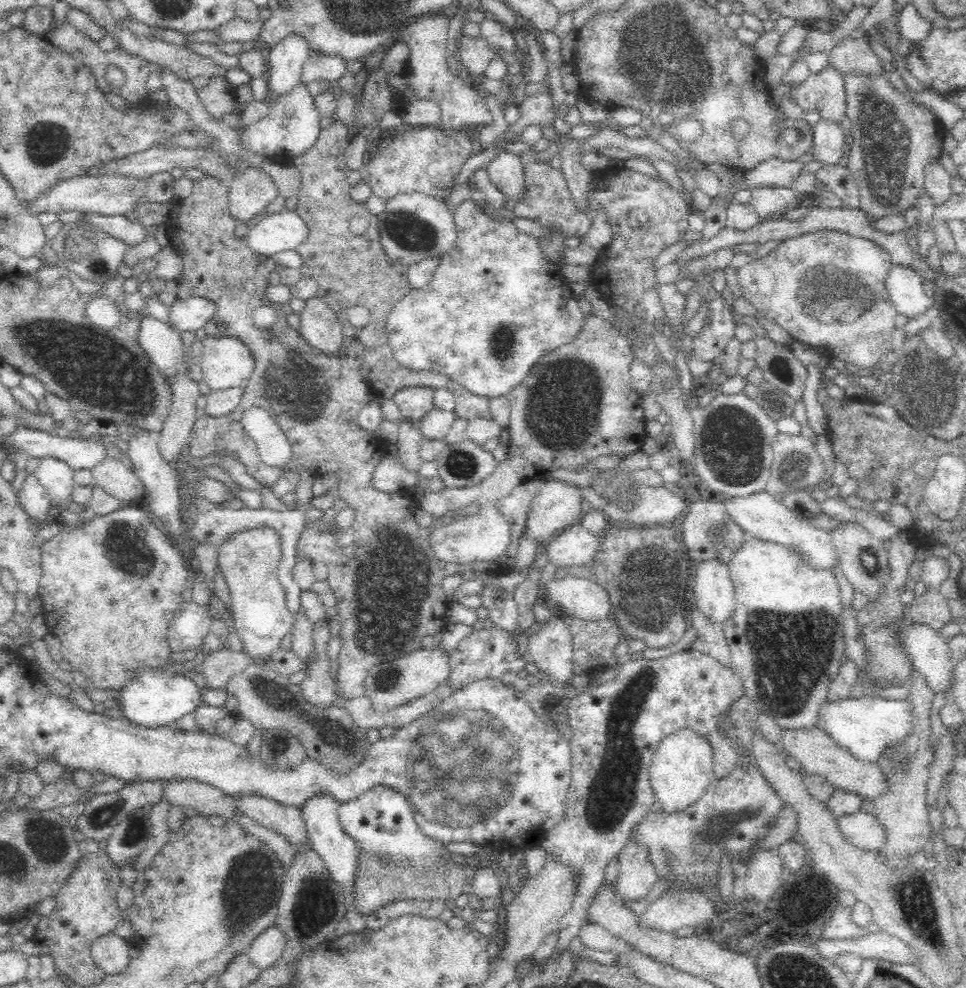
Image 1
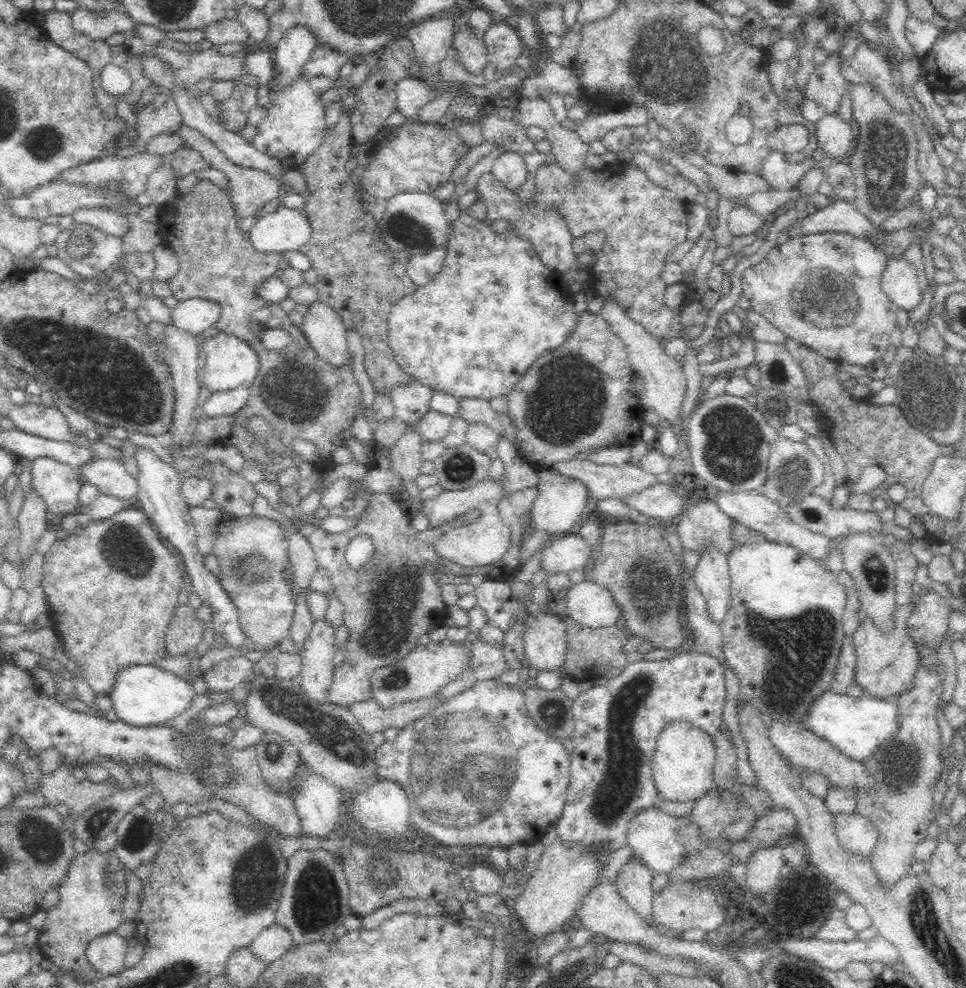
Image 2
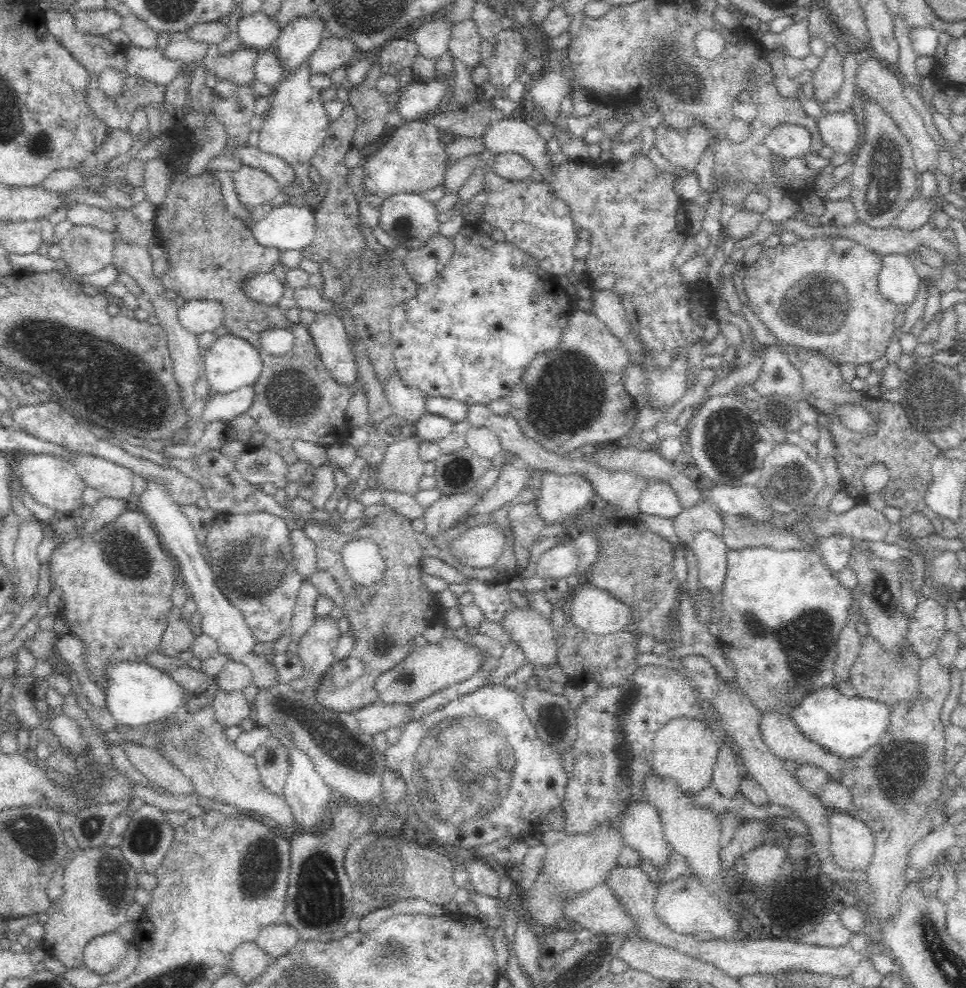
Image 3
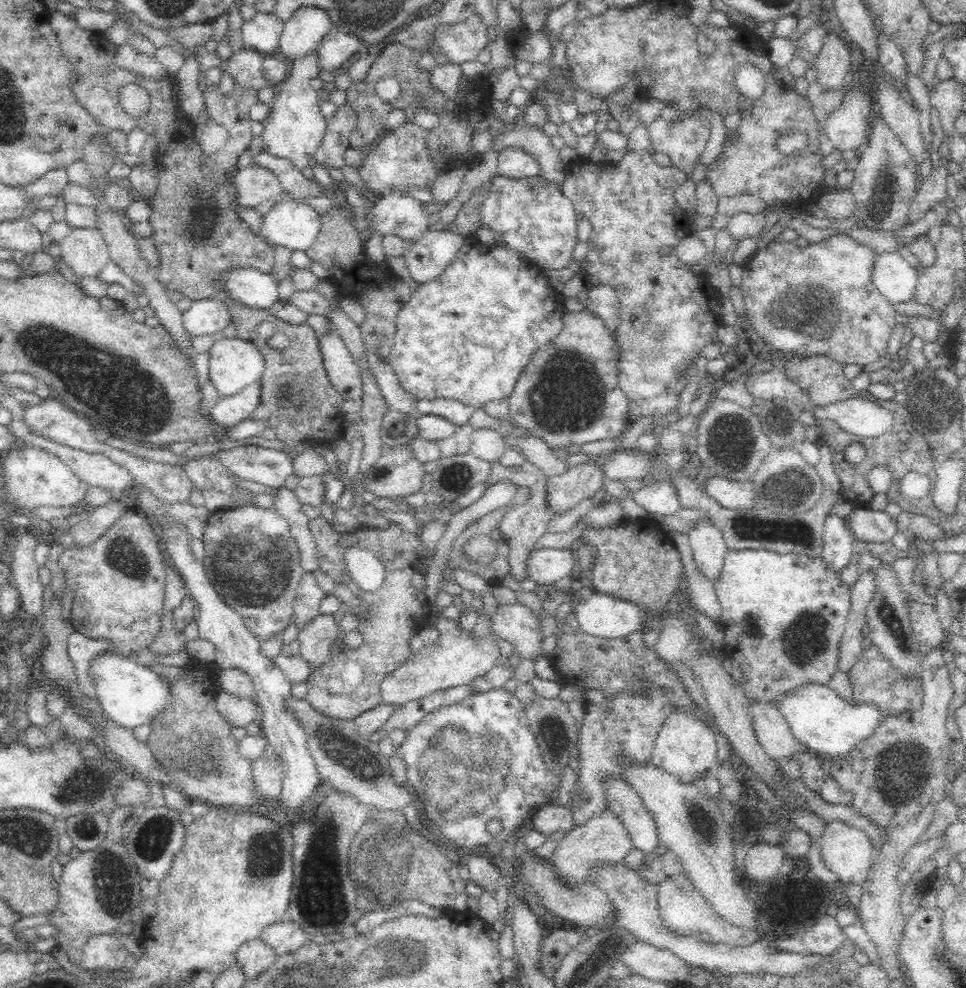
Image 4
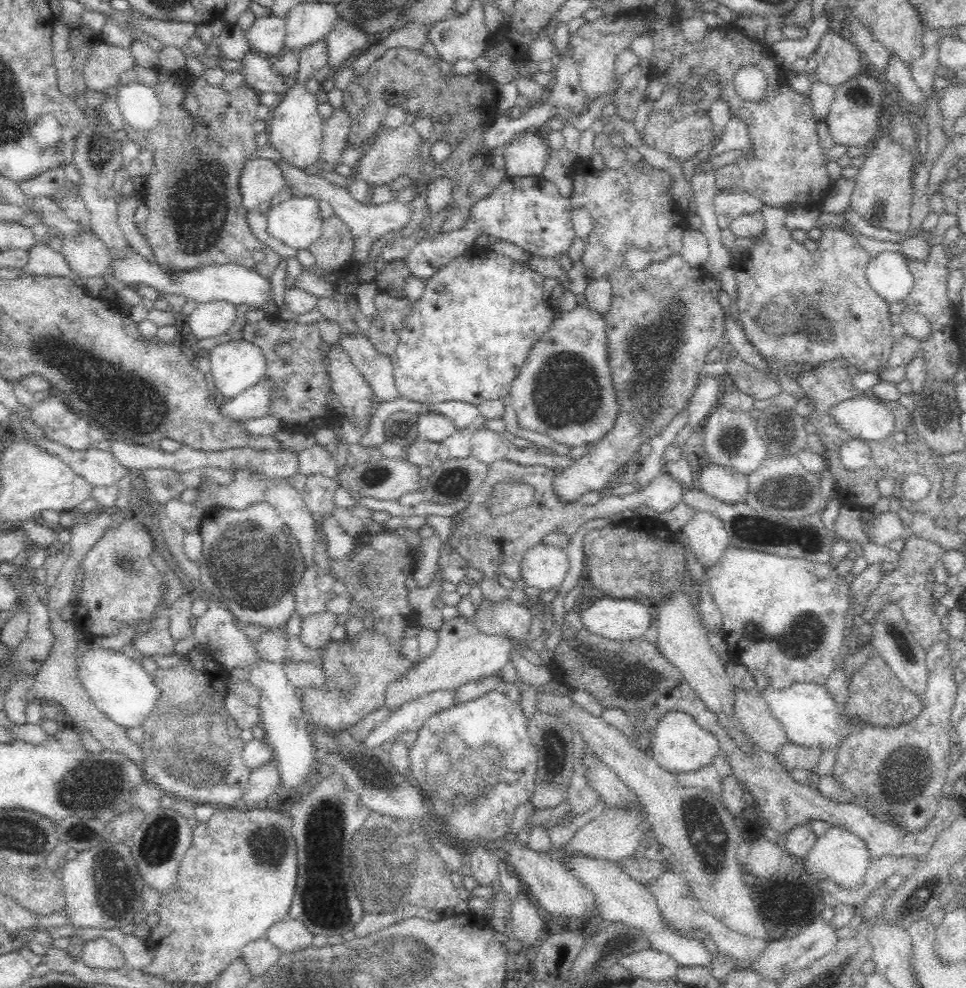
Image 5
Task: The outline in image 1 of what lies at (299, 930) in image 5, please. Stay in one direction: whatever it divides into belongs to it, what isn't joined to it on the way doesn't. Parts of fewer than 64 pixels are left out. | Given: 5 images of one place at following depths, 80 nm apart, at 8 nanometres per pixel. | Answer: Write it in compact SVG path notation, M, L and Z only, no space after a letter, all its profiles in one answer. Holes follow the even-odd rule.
M272 926L253 940L246 955L258 970L266 970L282 956L285 944L283 932L278 927Z

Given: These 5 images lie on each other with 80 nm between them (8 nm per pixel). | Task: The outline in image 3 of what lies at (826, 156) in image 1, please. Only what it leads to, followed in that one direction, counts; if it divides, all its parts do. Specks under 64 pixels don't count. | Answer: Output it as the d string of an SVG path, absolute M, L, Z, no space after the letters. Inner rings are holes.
M851 108L846 113L825 116L818 123L819 136L823 146L832 148L836 153L850 153L857 148L860 126Z

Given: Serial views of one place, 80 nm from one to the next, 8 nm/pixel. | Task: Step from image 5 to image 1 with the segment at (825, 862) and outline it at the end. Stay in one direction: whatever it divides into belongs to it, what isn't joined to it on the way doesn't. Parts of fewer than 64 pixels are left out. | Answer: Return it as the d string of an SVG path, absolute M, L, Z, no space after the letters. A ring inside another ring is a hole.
M860 810L851 815L838 817L837 820L840 821L844 839L862 850L880 851L886 844L886 825L872 813Z

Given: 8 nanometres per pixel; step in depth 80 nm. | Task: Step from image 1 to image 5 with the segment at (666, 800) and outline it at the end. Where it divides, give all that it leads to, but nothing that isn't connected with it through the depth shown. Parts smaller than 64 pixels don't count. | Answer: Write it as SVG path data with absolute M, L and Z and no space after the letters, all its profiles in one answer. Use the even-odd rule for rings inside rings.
M670 711L662 716L652 742L650 754L653 759L668 772L690 774L713 764L719 752L719 741L713 732L708 732L699 725L694 717L680 711Z

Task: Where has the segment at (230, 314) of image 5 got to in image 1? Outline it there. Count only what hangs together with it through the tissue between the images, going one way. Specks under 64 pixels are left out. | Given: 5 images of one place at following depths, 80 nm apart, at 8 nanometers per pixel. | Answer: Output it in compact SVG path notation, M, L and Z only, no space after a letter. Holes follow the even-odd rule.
M190 296L187 299L176 299L168 309L170 325L180 332L196 332L213 324L217 307L211 300L201 296Z

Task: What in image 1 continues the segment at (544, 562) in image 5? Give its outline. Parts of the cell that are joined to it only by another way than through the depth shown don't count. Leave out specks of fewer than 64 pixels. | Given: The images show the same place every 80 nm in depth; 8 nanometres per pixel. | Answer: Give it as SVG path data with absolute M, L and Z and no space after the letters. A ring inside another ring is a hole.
M578 520L570 528L562 529L562 532L547 543L547 555L550 563L557 569L568 570L571 566L582 565L589 567L601 542L602 536L596 536Z

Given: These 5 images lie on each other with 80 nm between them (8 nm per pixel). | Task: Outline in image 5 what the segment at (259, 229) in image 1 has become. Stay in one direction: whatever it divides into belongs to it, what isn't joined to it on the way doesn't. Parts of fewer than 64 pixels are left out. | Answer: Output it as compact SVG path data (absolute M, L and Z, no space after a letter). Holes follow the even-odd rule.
M311 196L275 201L266 218L268 234L296 250L306 250L320 236L323 223L318 200Z

